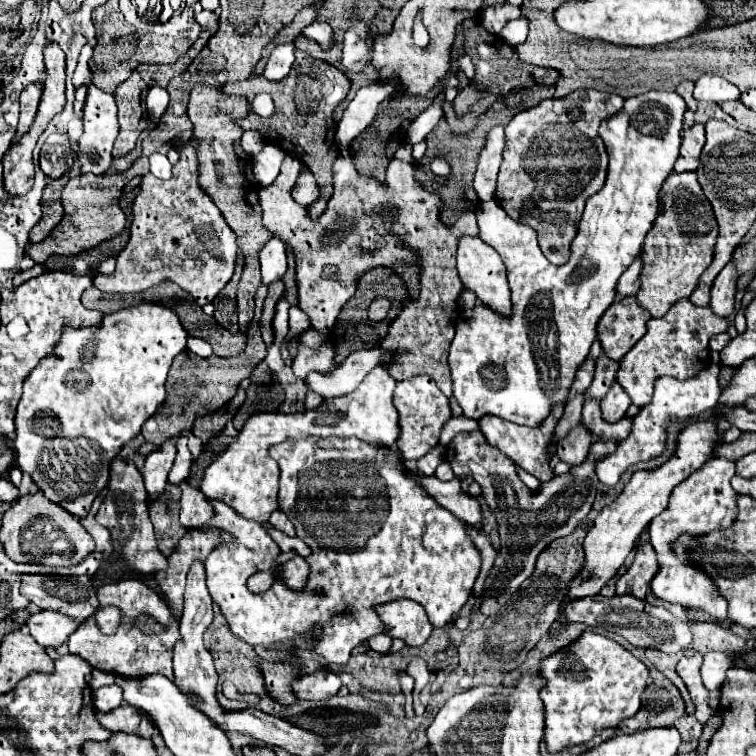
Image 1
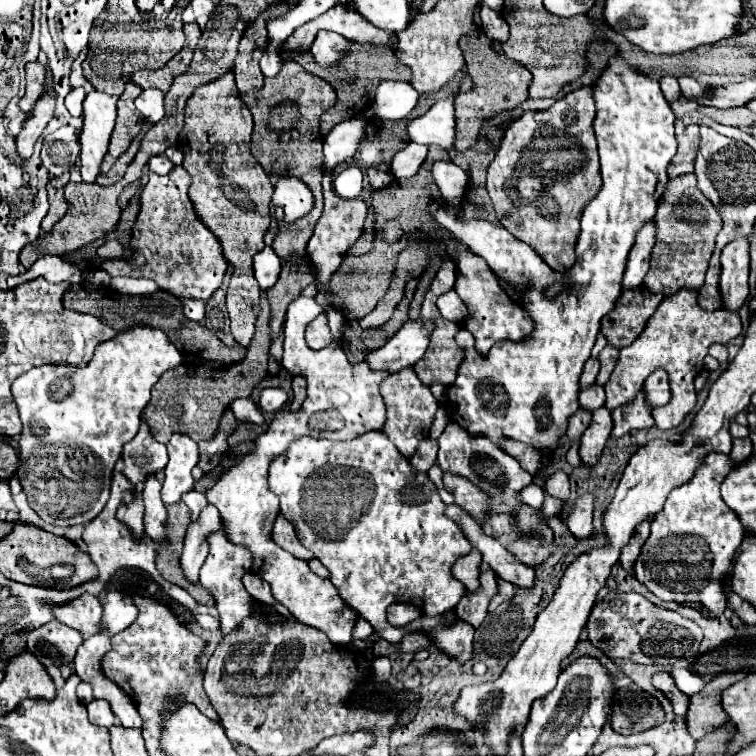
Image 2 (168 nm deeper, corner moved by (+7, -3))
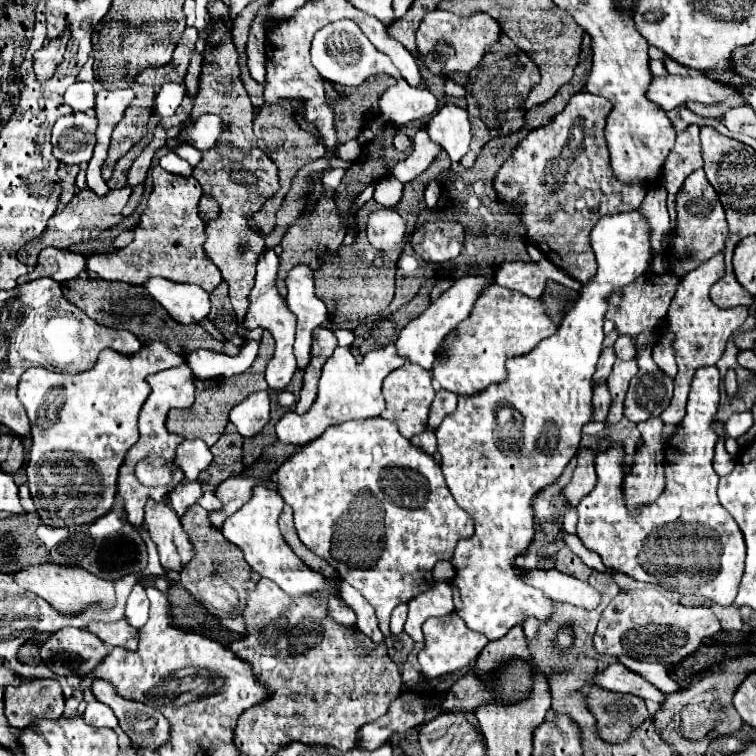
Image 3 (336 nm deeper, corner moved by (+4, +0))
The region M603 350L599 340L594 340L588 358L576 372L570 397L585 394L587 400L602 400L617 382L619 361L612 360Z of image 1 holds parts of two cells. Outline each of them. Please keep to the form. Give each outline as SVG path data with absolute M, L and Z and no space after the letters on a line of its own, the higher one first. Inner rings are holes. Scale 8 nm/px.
M594 340L588 358L584 360L584 363L579 366L576 372L576 377L571 387L570 397L576 396L576 394L585 394L588 386L592 384L595 373L595 364L598 356L601 355L601 353L604 353L603 350L599 340Z
M601 353L595 364L595 373L592 384L586 389L587 400L602 400L611 389L612 384L617 382L619 361L614 361L606 353Z

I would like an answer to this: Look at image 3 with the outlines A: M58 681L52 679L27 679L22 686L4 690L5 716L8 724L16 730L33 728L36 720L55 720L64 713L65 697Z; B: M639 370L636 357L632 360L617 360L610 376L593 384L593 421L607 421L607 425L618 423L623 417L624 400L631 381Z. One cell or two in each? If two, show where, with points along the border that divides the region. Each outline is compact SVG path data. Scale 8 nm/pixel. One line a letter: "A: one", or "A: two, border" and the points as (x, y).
A: one
B: two, border (607, 380), (611, 403), (606, 418)

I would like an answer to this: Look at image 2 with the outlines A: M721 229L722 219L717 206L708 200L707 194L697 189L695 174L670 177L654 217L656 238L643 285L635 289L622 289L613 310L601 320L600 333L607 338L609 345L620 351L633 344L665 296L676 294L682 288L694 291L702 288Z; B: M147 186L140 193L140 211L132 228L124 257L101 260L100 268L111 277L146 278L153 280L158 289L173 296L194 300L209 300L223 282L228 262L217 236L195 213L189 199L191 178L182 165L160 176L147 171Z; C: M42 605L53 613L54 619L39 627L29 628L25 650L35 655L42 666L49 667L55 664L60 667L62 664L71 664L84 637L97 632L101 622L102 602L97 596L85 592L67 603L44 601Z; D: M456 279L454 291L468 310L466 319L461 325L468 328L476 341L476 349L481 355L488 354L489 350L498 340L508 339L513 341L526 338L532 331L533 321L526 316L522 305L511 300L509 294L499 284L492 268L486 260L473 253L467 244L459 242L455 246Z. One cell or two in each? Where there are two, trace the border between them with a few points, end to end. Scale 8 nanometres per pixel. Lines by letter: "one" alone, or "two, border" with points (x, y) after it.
A: two, border (643, 285), (653, 293), (664, 296)
B: one
C: two, border (54, 619), (73, 627), (84, 636)
D: one

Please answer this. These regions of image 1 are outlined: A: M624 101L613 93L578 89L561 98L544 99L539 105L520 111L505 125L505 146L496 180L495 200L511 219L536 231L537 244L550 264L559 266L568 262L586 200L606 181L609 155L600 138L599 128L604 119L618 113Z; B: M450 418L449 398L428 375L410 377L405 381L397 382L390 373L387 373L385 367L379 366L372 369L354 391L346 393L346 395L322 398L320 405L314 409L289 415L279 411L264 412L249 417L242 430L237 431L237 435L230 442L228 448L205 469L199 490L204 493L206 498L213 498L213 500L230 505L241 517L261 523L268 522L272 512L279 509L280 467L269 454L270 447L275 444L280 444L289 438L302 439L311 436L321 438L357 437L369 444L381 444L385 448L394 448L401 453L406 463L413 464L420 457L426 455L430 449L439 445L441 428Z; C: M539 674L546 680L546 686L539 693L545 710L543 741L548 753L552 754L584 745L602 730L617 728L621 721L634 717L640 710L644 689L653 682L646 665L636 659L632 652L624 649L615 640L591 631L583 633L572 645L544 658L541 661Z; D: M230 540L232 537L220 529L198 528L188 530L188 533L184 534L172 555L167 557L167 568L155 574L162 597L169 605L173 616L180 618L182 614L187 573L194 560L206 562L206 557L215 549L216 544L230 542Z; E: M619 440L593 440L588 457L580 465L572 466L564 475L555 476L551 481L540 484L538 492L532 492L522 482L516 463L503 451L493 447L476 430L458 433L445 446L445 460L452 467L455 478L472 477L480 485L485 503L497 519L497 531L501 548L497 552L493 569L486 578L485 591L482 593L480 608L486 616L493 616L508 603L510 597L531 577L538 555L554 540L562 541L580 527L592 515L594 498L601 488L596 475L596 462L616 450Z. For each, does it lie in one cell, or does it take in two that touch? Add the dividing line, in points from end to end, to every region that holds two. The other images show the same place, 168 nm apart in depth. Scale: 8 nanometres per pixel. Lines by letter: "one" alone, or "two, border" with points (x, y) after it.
A: one
B: two, border (397, 382), (392, 394), (392, 404), (397, 411), (399, 426), (394, 447)
C: one
D: one
E: one

